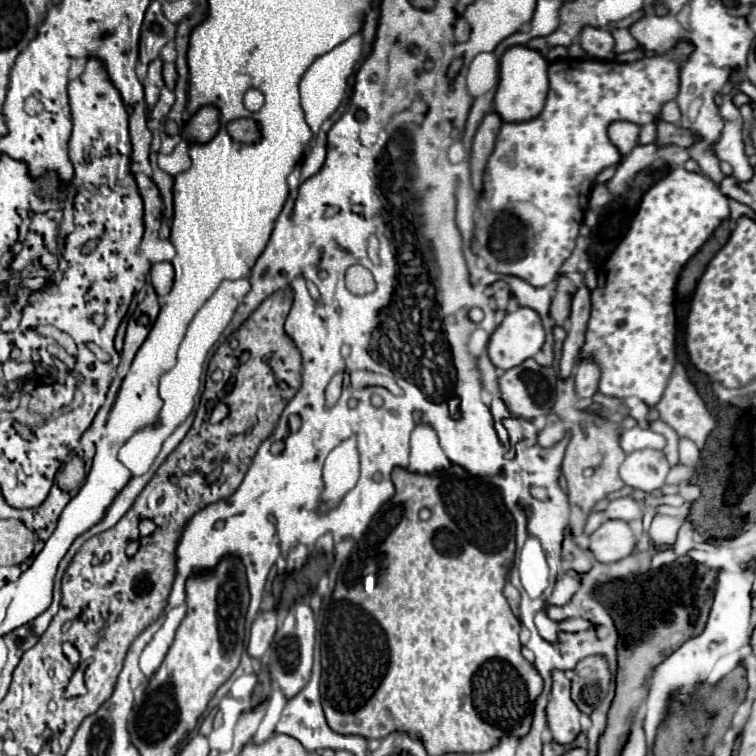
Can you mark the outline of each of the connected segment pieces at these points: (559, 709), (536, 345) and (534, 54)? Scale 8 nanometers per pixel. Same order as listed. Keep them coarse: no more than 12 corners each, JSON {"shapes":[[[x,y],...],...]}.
{"shapes":[[[552,671],[546,707],[556,743],[580,733],[580,709],[570,697],[570,679]],[[530,307],[506,313],[488,343],[488,357],[512,369],[544,345]],[[526,45],[504,51],[494,111],[526,121],[542,111],[548,61]]]}

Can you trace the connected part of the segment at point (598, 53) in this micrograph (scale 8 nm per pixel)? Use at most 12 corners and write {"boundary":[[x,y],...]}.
{"boundary":[[584,27],[582,49],[602,61],[614,59],[614,37],[600,27]]}

